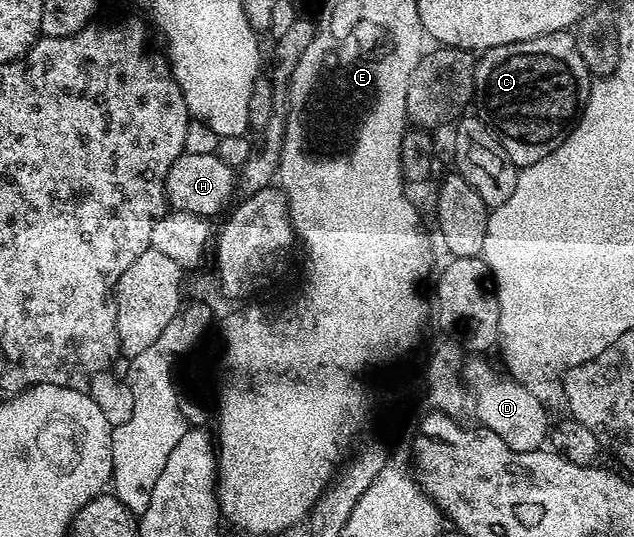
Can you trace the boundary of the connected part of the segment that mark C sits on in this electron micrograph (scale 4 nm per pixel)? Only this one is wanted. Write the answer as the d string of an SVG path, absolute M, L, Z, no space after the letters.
M566 31L540 35L527 41L497 45L485 50L477 58L474 67L476 105L478 101L479 107L482 108L481 116L492 123L494 132L502 141L504 151L508 151L512 163L519 167L536 163L544 155L560 147L560 143L564 143L567 126L554 124L557 121L573 122L579 116L591 84L592 74L587 71L584 59L580 59L580 51L573 36Z

